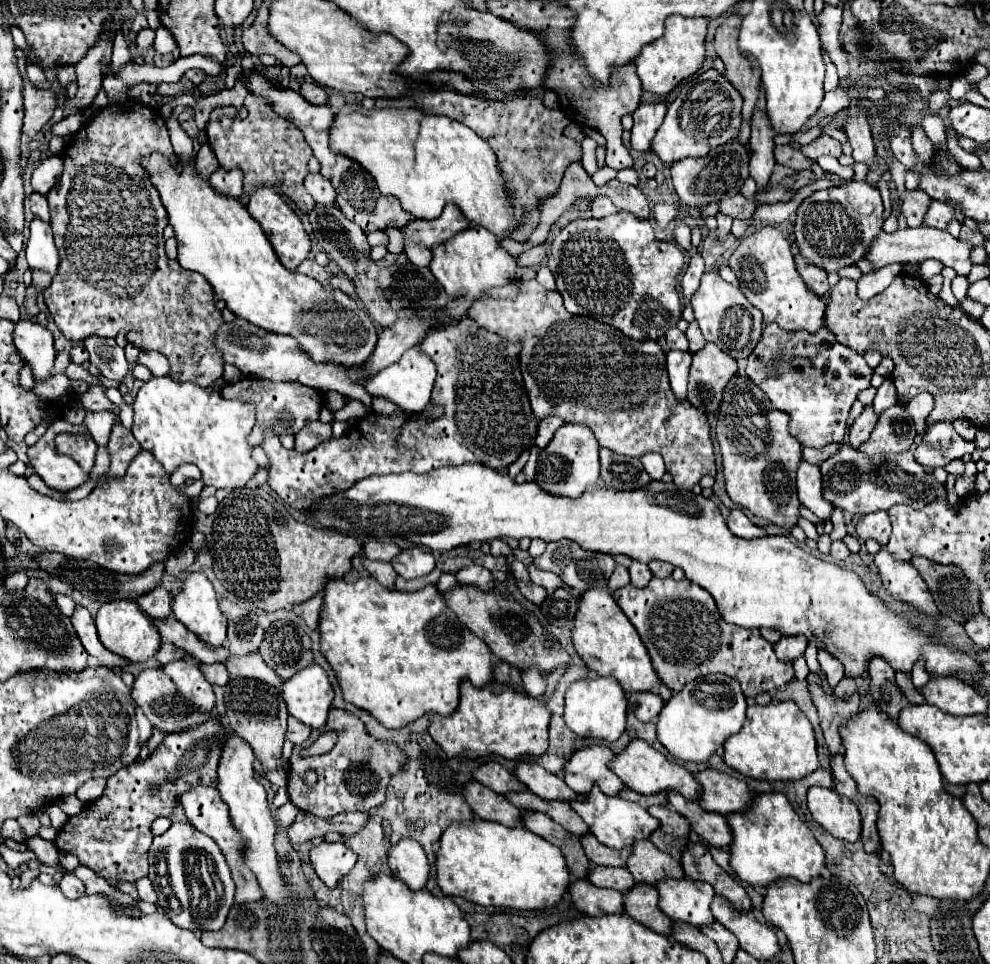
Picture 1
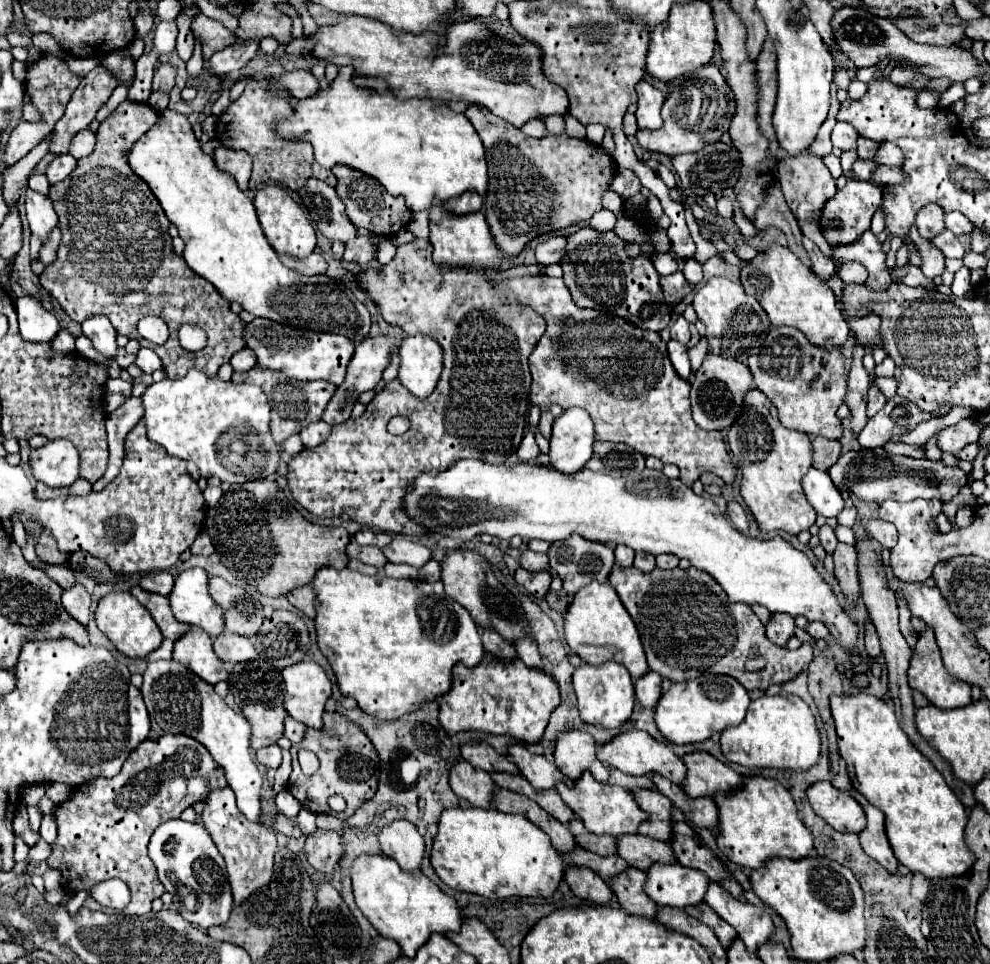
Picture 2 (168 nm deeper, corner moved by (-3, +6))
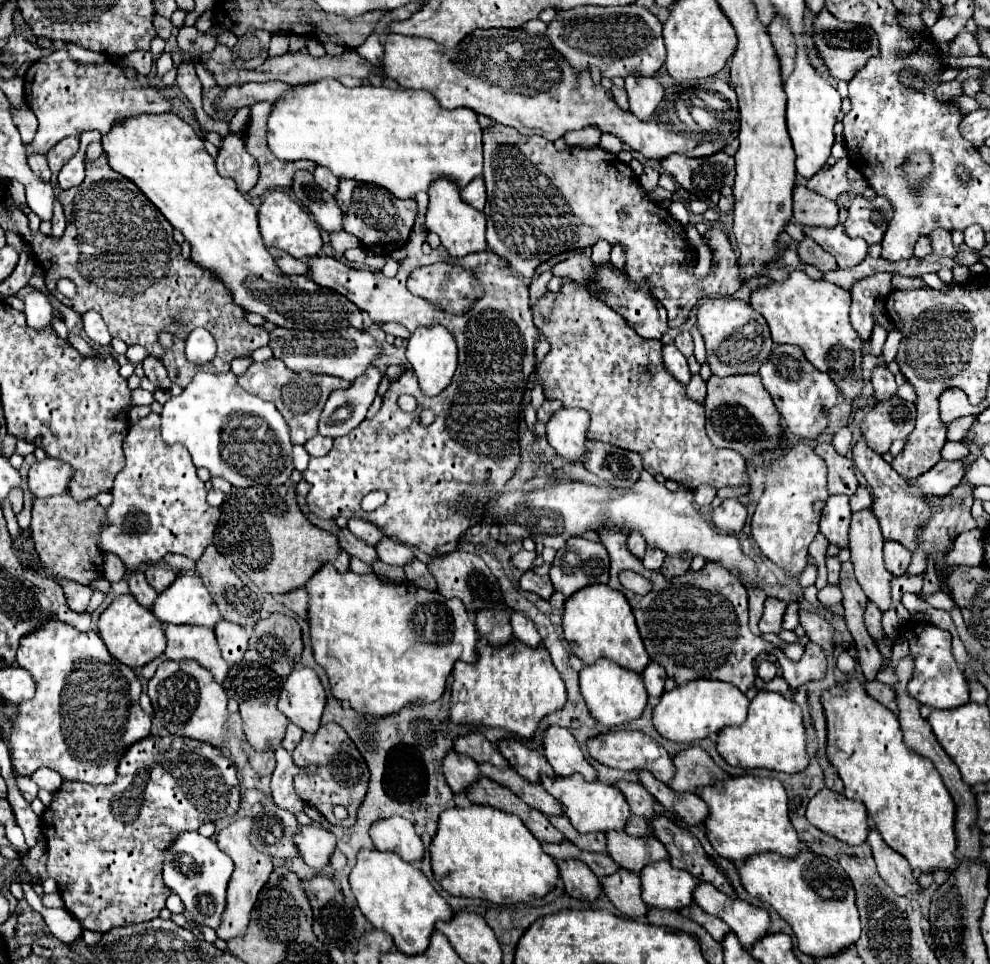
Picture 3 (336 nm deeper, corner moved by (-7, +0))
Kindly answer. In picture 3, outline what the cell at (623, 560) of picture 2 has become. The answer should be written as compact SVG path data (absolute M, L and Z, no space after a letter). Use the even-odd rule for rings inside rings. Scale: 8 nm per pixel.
M631 532L627 544L629 544L629 550L631 550L637 558L643 558L643 556L645 556L647 544L645 544L645 538L641 536L641 532Z

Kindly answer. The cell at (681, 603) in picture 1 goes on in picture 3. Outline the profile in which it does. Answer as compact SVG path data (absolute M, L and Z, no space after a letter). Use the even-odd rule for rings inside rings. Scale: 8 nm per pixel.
M601 532L599 538L601 538L601 544L607 548L609 552L609 558L611 558L611 580L609 580L609 586L615 588L615 590L621 590L631 608L633 608L633 614L635 614L635 620L637 620L637 626L639 626L639 632L641 632L641 638L645 642L645 648L649 652L649 658L659 662L665 670L667 670L667 676L675 678L677 684L685 684L689 680L697 680L697 678L715 678L715 680L723 680L723 682L729 682L733 686L737 686L741 692L747 692L747 688L753 684L755 680L755 668L753 668L753 660L759 656L759 654L775 654L777 656L777 662L781 664L783 668L783 678L787 680L787 684L791 688L799 688L801 684L805 682L811 682L811 680L821 680L825 678L825 672L827 672L827 660L825 660L825 652L819 644L815 642L809 642L805 646L805 652L803 652L803 658L799 662L791 662L781 650L775 650L769 642L765 642L763 638L755 636L753 632L749 632L749 626L747 626L747 592L743 588L743 584L731 576L729 572L725 572L725 568L721 568L719 564L713 564L713 562L707 562L707 566L701 570L701 572L685 572L683 576L675 578L675 582L671 580L665 580L661 572L649 572L641 560L637 556L633 556L625 544L627 540L627 532ZM621 570L633 570L633 572L639 572L641 576L653 580L653 590L647 594L647 596L637 596L635 592L627 590L621 586L617 574Z

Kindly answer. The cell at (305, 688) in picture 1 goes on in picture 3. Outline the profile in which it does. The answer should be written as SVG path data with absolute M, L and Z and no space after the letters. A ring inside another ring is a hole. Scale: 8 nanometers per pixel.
M297 666L277 700L277 708L301 730L317 732L325 708L325 690L311 668Z

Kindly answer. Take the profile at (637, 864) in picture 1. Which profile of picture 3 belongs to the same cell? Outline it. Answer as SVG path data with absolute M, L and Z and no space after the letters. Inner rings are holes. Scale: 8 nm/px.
M607 832L607 854L625 870L639 874L645 864L667 860L667 850L657 838L633 838L625 832Z

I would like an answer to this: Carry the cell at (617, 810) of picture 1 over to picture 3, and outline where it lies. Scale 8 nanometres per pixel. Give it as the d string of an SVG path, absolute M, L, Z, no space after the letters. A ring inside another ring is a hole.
M541 774L541 784L547 788L547 792L563 806L565 816L571 820L571 824L579 832L609 832L609 830L623 830L625 822L629 818L629 804L625 802L623 794L609 784L601 782L585 782L583 776L545 776Z

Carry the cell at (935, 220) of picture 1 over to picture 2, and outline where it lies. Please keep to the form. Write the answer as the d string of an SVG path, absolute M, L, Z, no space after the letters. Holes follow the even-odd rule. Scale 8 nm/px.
M945 212L945 228L951 230L953 234L965 234L973 230L973 224L969 222L969 218L965 218L961 212Z

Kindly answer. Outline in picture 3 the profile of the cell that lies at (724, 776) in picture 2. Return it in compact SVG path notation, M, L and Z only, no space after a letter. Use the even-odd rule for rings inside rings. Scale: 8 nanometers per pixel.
M689 746L677 752L673 756L673 766L675 776L669 780L669 788L675 792L697 792L701 786L725 778L725 772L717 768L711 756L699 746Z

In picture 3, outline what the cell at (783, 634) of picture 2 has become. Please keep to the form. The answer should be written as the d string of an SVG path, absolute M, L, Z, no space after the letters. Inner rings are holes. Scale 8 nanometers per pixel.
M767 598L765 600L765 610L763 610L763 618L759 622L759 630L763 634L773 632L777 634L781 630L781 620L783 620L783 612L785 612L787 604L783 600L777 598Z

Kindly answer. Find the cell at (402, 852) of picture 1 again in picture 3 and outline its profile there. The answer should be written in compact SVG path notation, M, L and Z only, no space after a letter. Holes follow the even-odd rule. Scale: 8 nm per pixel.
M389 816L375 822L369 828L369 836L377 850L391 850L407 862L419 862L423 858L423 842L413 824L401 816Z

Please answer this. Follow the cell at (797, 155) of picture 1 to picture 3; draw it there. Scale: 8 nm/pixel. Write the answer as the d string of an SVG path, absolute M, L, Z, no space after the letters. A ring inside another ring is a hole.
M797 186L793 192L793 222L801 226L837 226L839 208L835 202L825 196L807 190L805 186Z

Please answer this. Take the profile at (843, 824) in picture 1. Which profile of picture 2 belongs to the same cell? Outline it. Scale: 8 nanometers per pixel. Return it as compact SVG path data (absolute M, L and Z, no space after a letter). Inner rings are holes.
M815 782L807 790L807 800L817 816L839 832L859 834L865 828L865 812L849 792L833 788L831 782Z

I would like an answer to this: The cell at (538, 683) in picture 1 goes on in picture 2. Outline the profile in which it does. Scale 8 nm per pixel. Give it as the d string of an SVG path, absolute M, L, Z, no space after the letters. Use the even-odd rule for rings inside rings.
M531 636L525 640L519 640L519 644L515 644L515 650L517 650L519 658L525 662L525 666L529 666L529 668L541 668L543 666L541 654L539 654L537 644Z

